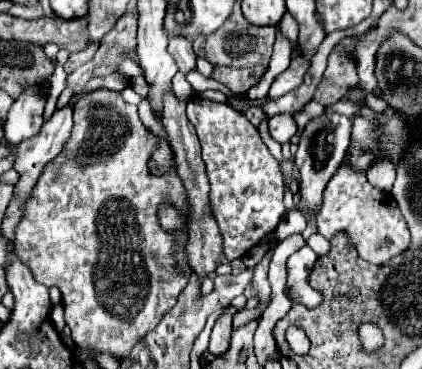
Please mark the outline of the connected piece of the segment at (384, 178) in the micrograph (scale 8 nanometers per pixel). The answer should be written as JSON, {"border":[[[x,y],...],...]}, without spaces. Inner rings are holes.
{"border":[[[378,162],[378,166],[372,166],[366,172],[366,176],[372,186],[378,186],[378,190],[390,192],[394,186],[394,180],[396,180],[396,168],[390,166],[388,162]]]}

